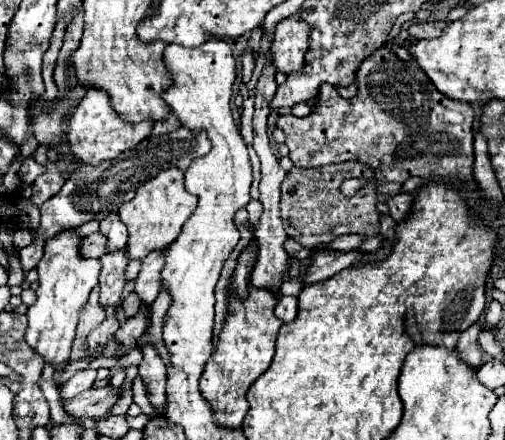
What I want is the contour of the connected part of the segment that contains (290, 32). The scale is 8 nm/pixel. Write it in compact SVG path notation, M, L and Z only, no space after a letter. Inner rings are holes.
M286 17L276 25L272 41L272 61L278 71L292 73L304 67L304 53L310 43L310 27L302 19Z

